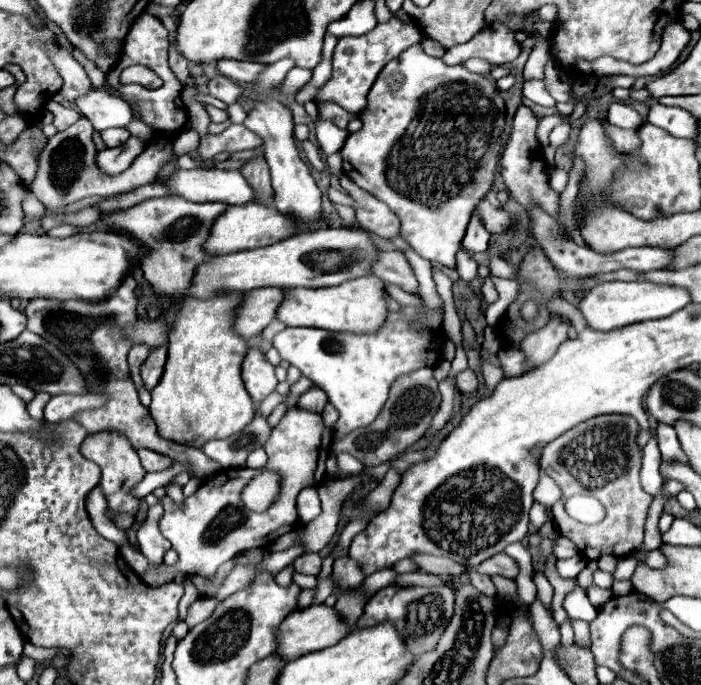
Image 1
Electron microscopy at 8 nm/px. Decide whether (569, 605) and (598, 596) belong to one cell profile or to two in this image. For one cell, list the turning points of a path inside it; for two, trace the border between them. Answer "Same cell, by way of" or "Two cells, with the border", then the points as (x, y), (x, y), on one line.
Two cells, with the border (586, 590), (588, 599), (591, 601), (591, 604), (596, 609), (598, 609)

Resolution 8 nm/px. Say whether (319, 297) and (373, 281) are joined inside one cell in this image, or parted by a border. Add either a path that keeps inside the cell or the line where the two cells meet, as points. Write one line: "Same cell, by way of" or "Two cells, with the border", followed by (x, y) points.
Same cell, by way of (348, 295)

